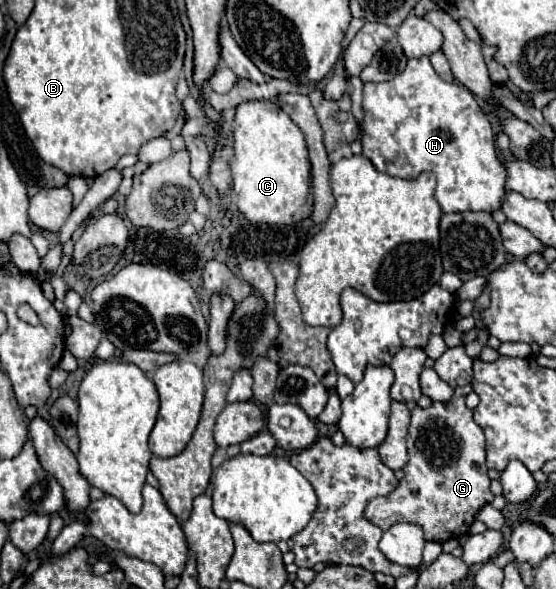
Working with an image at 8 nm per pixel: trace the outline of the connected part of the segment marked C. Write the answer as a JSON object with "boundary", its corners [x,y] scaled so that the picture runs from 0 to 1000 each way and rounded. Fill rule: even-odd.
{"boundary":[[[455,170],[426,180],[423,190],[423,272],[415,275],[419,289],[419,329],[426,336],[426,353],[444,374],[473,380],[531,380],[559,363],[556,346],[556,316],[559,316],[559,278],[552,265],[549,234],[541,221],[491,177],[487,170]]]}

